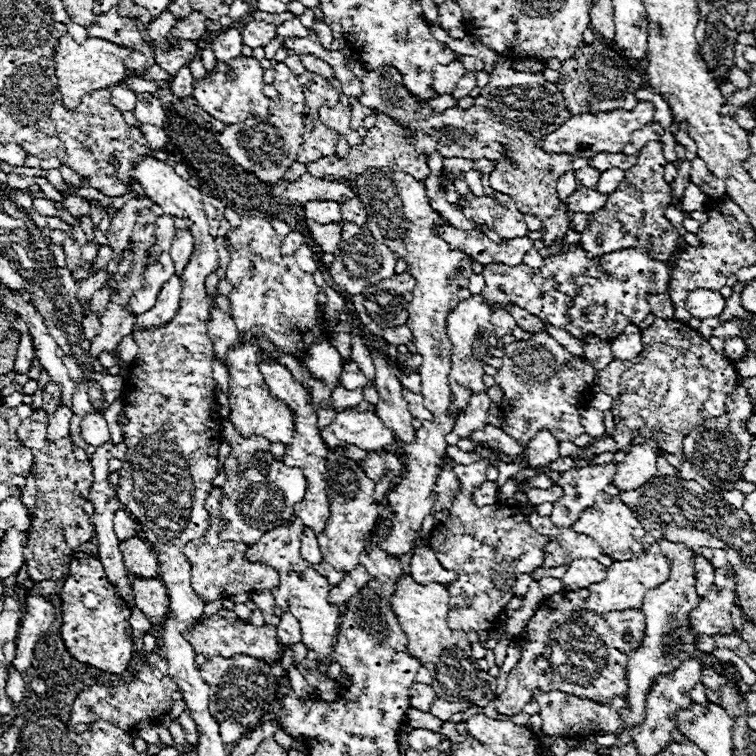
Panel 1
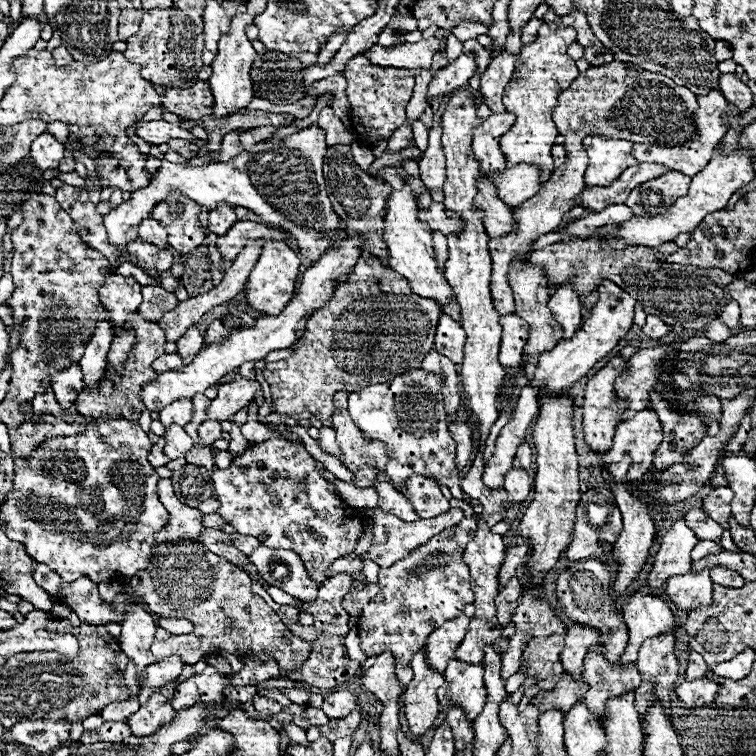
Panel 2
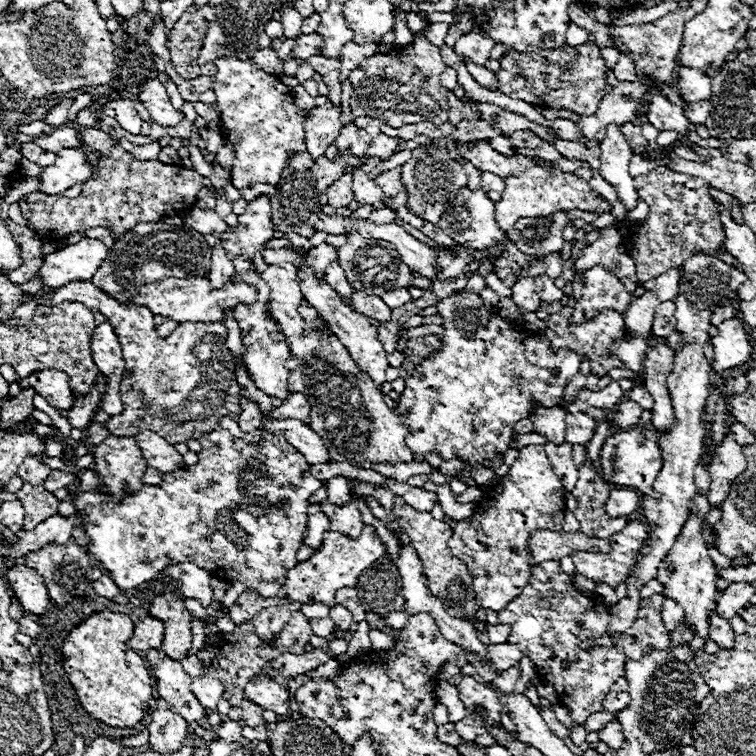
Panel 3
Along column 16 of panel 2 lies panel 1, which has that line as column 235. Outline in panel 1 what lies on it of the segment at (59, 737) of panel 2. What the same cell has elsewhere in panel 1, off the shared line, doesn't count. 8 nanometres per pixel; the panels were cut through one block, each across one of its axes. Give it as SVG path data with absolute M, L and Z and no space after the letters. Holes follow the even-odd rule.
M222 722L220 724L220 736L224 740L224 744L232 744L232 742L238 742L244 734L248 734L250 730L254 730L256 724L252 726L242 726L242 724L236 724L236 722Z

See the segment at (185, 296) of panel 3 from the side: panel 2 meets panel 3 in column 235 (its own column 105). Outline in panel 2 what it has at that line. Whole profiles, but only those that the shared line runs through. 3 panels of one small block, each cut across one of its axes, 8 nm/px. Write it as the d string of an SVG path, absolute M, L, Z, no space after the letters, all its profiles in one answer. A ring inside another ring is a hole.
M110 274L100 288L100 302L110 312L110 322L120 326L126 322L130 312L136 312L142 302L140 284L132 276Z

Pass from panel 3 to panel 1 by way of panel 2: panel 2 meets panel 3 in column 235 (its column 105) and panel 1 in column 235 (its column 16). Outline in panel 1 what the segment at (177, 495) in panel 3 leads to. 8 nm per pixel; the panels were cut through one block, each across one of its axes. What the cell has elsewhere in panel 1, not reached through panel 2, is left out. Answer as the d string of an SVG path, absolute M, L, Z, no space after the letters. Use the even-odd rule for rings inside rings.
M256 452L246 470L240 474L238 460L226 460L226 482L222 486L222 518L224 528L220 538L224 542L242 542L248 548L254 546L268 530L278 528L284 520L294 514L294 504L304 500L306 478L304 472L296 466L286 466L282 460L276 460L270 452Z

